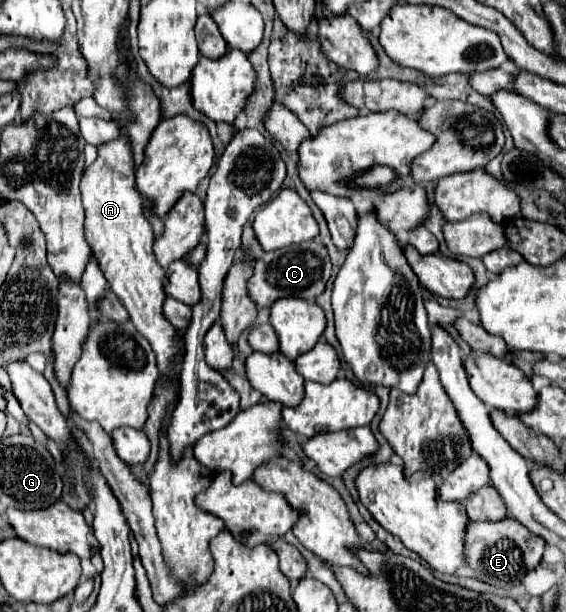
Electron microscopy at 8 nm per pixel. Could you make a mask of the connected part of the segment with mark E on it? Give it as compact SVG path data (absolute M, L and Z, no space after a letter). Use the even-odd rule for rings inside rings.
M499 520L499 522L471 522L465 530L465 562L473 570L473 576L481 582L487 582L497 588L511 588L523 580L523 576L539 566L543 556L545 540L529 532L517 520Z

